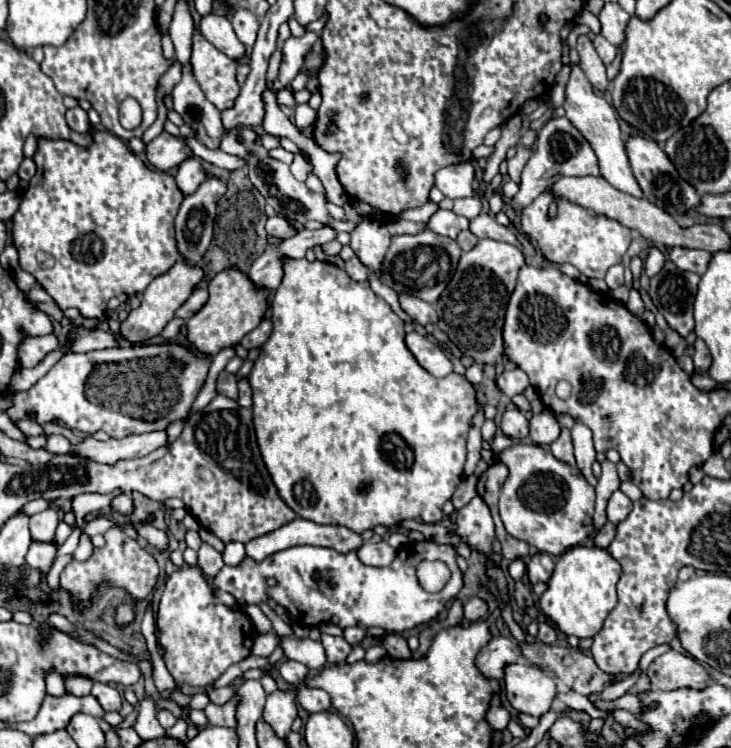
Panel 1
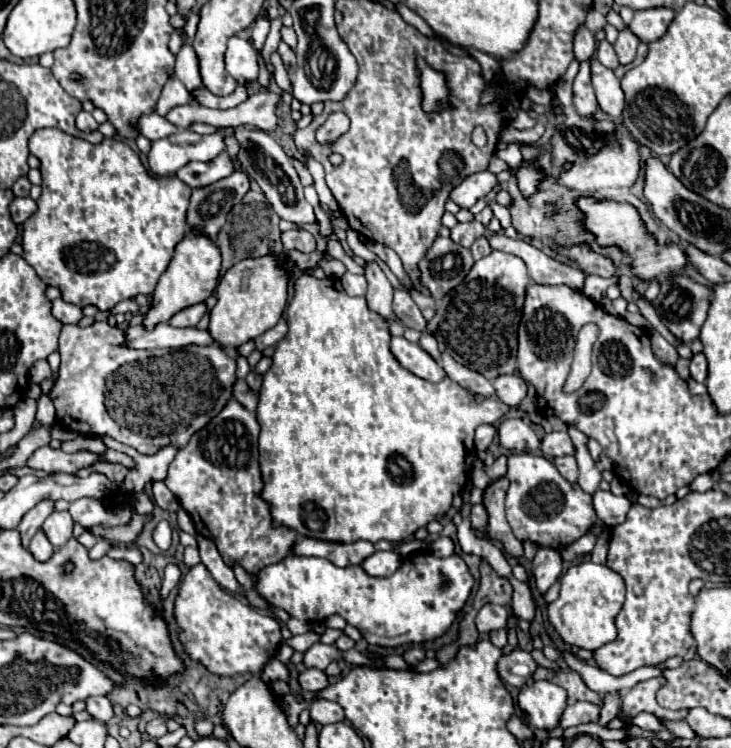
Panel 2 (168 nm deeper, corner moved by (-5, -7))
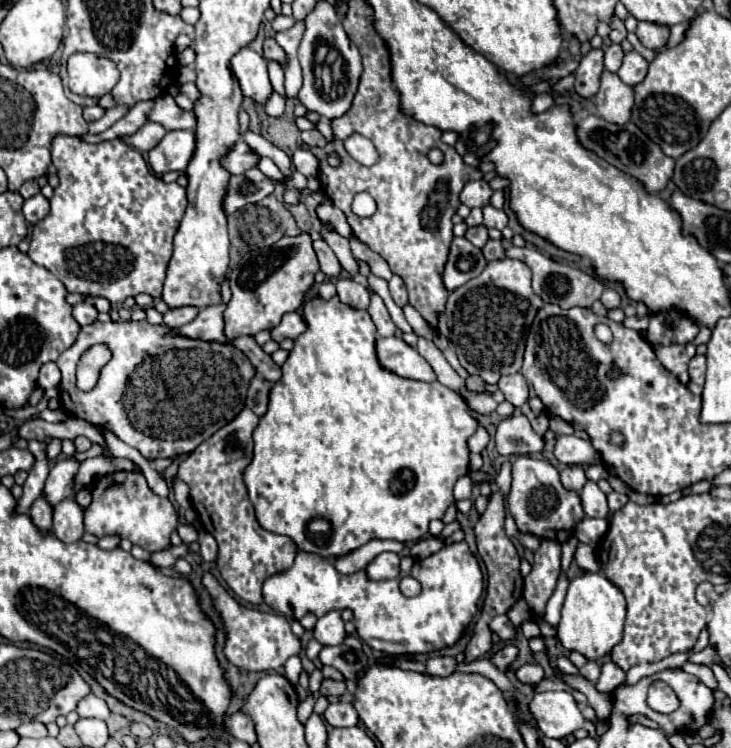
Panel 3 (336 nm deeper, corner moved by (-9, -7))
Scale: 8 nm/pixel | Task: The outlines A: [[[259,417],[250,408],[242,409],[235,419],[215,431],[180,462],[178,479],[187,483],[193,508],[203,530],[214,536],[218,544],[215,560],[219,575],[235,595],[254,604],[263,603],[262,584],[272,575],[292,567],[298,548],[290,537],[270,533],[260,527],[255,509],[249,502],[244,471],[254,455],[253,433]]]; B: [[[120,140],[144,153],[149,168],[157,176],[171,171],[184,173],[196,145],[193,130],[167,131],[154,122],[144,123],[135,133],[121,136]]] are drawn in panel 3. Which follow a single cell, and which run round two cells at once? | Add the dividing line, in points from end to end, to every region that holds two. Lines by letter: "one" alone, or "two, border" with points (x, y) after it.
A: one
B: two, border (167, 131), (157, 143), (145, 154)

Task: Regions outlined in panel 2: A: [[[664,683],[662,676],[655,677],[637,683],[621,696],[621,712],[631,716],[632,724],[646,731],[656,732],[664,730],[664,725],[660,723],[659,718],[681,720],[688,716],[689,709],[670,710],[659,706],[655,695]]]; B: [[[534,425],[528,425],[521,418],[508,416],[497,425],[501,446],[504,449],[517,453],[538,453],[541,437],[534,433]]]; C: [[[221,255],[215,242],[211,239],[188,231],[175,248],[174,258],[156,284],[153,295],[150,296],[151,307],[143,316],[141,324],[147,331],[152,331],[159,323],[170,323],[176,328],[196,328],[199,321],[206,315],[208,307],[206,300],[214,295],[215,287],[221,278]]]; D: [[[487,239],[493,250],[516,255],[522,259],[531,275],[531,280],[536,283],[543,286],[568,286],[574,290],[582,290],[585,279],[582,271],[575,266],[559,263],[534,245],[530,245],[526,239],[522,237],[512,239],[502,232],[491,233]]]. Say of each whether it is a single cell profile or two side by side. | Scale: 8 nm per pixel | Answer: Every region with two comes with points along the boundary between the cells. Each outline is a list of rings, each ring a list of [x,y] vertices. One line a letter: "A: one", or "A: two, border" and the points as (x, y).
A: two, border (630, 715), (646, 710), (658, 718)
B: one
C: two, border (204, 302), (196, 302), (186, 306), (178, 310), (166, 321)
D: one

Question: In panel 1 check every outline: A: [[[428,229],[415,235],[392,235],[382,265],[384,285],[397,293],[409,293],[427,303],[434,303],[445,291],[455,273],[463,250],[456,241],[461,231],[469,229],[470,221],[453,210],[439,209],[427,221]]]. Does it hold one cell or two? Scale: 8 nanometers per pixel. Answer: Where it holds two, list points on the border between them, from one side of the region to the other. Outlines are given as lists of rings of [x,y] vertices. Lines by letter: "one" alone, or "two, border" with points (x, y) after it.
A: two, border (427, 229), (441, 235), (455, 239)

